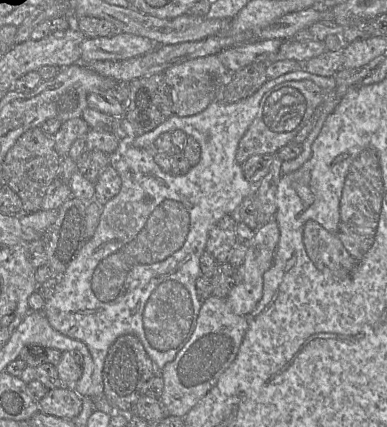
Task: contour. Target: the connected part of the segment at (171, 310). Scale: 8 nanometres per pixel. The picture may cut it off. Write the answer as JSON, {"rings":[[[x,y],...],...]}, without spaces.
{"rings":[[[299,69],[269,79],[252,96],[238,103],[222,104],[212,101],[196,115],[188,117],[172,115],[148,132],[147,136],[143,136],[143,139],[156,140],[162,133],[181,130],[195,139],[200,146],[200,158],[183,176],[162,171],[154,161],[151,149],[124,144],[122,151],[115,156],[112,165],[121,179],[120,191],[103,205],[99,224],[93,236],[83,244],[77,256],[59,277],[55,292],[45,302],[42,310],[56,331],[80,340],[88,347],[94,362],[92,385],[87,395],[92,400],[104,395],[104,361],[110,346],[118,337],[126,334],[138,337],[154,363],[156,373],[160,375],[162,368],[174,360],[191,338],[202,306],[196,292],[196,280],[202,275],[200,257],[206,250],[209,231],[227,214],[232,214],[236,218],[239,205],[247,196],[254,193],[256,186],[245,179],[241,164],[236,161],[239,141],[255,119],[260,102],[269,90],[282,82],[301,80],[312,81],[325,92],[325,102],[320,109],[320,119],[325,121],[340,101],[335,98],[335,77],[319,76]]]}

